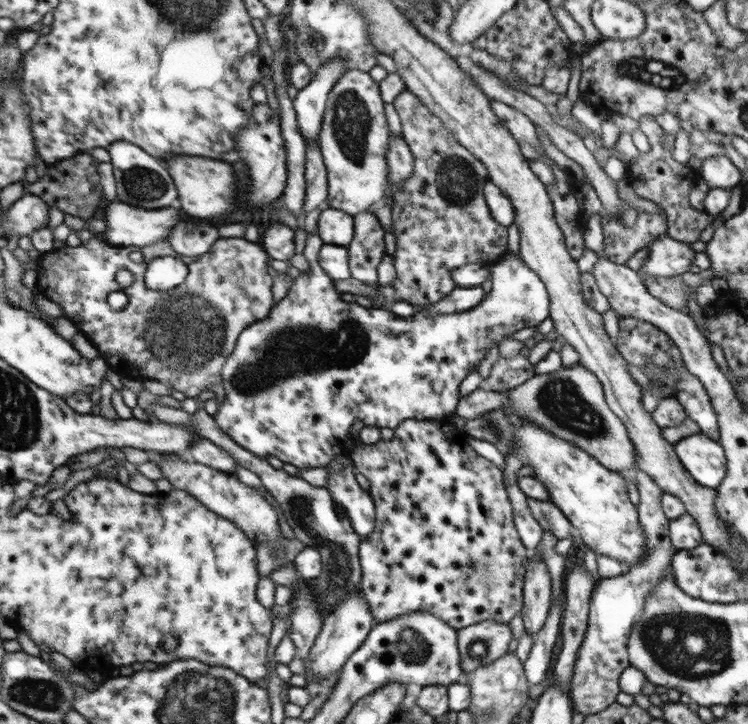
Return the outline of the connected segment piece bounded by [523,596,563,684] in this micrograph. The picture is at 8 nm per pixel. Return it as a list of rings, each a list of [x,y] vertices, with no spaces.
[[[562,596],[559,604],[551,604],[550,614],[543,630],[534,634],[532,648],[526,661],[523,661],[523,668],[526,670],[527,680],[530,684],[540,684],[546,678],[550,664],[552,664],[552,652],[556,646],[556,638],[560,632],[562,618]]]

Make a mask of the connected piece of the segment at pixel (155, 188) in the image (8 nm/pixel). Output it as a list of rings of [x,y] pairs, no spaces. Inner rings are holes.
[[[128,140],[116,142],[108,150],[111,154],[111,163],[114,166],[115,180],[117,181],[118,197],[128,204],[138,208],[150,208],[158,210],[174,206],[174,202],[180,198],[178,188],[174,184],[172,174],[166,168],[166,161],[154,156],[147,149]]]

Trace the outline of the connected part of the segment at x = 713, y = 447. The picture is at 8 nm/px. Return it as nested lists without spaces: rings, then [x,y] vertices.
[[[694,433],[676,443],[676,452],[696,481],[706,488],[718,488],[727,474],[726,450],[704,433]]]

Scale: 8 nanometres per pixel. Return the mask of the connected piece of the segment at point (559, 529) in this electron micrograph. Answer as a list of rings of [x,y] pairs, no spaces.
[[[530,496],[526,500],[531,514],[544,532],[552,532],[558,539],[568,538],[572,534],[572,524],[553,502],[541,501]]]

